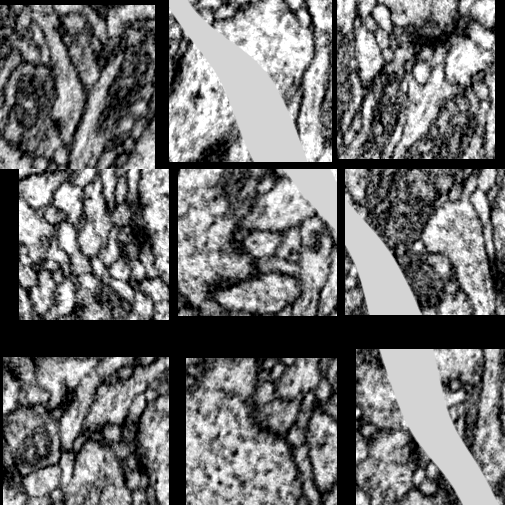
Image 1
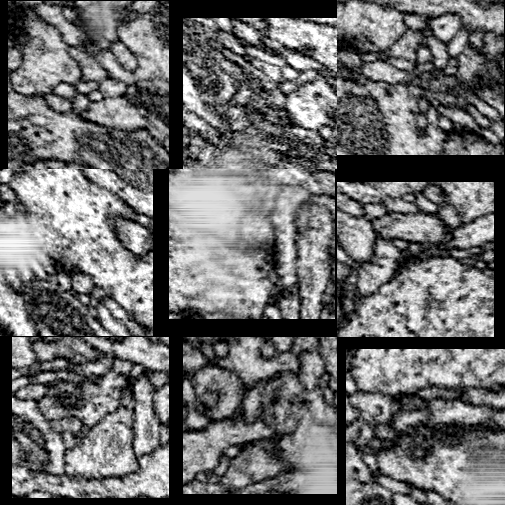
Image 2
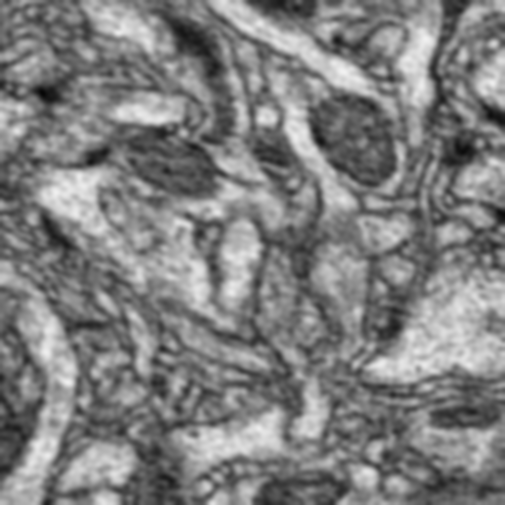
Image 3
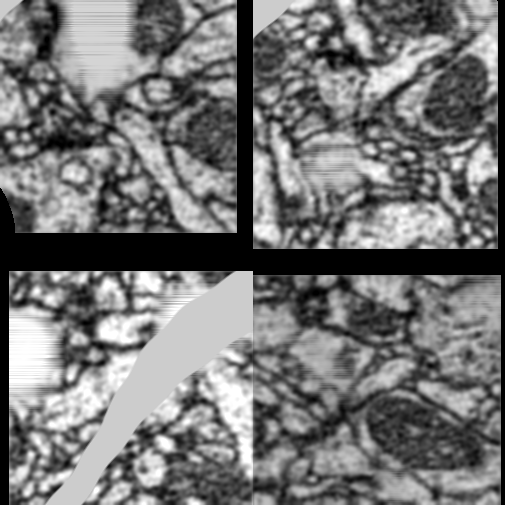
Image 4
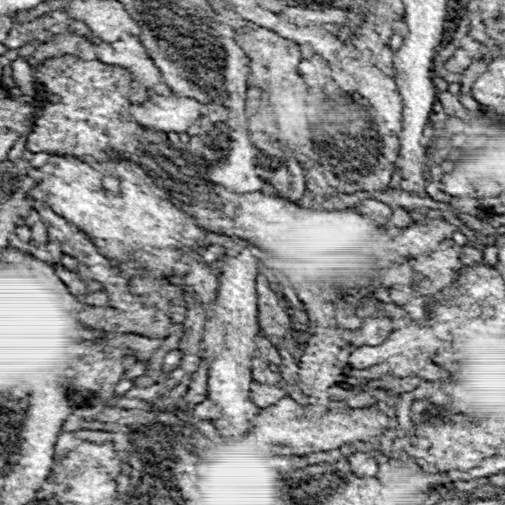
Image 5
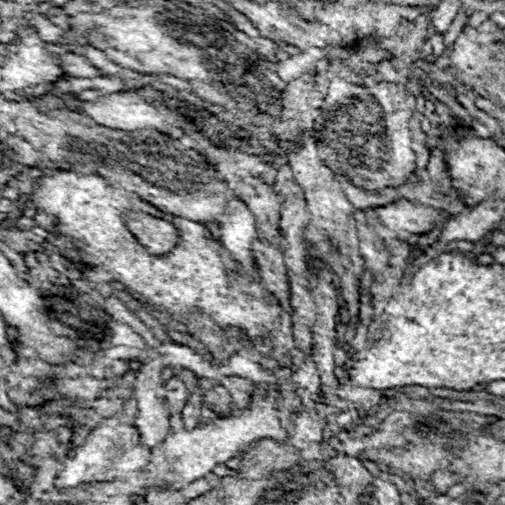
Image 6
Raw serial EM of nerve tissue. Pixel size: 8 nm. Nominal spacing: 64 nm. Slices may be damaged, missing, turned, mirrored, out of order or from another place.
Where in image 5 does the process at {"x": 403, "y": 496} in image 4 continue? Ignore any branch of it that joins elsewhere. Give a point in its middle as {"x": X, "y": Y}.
{"x": 275, "y": 62}

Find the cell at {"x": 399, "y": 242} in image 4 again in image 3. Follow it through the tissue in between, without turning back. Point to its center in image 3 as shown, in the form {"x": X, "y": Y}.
{"x": 179, "y": 270}

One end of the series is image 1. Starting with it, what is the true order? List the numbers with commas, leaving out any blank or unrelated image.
1, 2, 6, 3, 5, 4

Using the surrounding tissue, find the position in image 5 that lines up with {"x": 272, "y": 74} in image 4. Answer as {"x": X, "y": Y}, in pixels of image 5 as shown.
{"x": 155, "y": 415}

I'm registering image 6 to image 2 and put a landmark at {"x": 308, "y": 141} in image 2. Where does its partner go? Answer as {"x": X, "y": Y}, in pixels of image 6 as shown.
{"x": 300, "y": 124}

